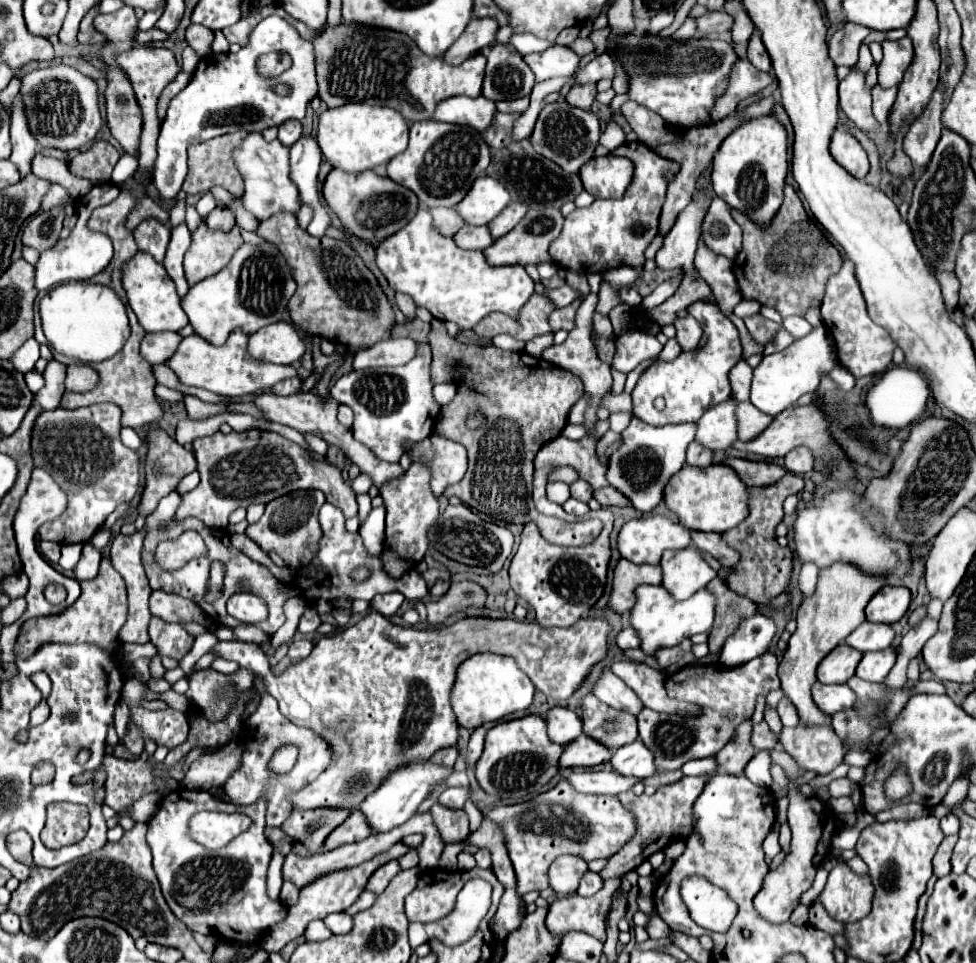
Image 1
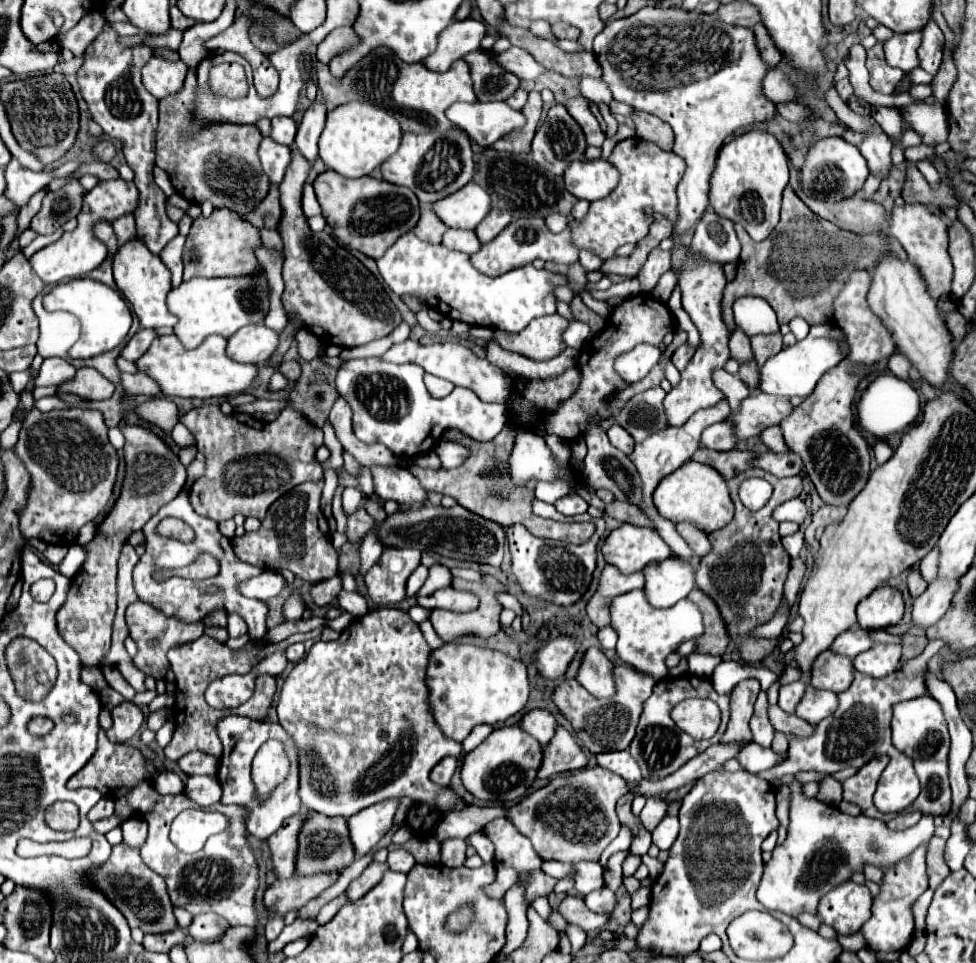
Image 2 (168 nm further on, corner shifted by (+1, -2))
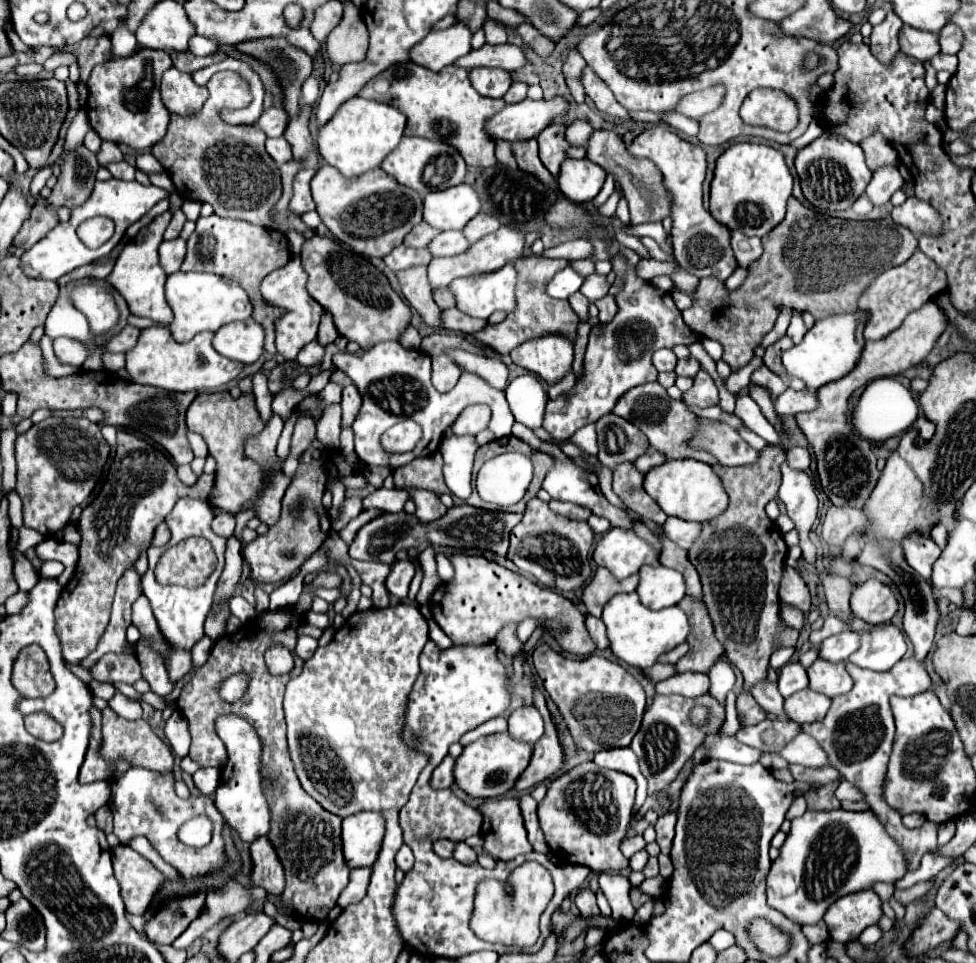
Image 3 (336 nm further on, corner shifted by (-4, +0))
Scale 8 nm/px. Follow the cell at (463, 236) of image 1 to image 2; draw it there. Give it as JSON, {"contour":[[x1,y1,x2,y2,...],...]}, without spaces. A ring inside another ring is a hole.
{"contour":[[446,230,442,236,442,246,464,254,474,254,480,250,480,240,476,238,474,230]]}

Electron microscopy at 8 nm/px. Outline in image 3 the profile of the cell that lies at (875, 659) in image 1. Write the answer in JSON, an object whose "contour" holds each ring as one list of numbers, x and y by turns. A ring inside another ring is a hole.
{"contour":[[893,624,873,626,871,632,861,634,861,648,849,656,849,662,859,668,877,672,891,670,907,652,905,636]]}

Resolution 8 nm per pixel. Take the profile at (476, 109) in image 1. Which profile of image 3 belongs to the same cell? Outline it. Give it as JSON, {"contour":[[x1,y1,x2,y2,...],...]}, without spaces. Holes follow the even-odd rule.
{"contour":[[561,98,555,100,523,100,517,104,505,104,501,112,485,120,485,132,493,140,527,140,537,136,543,128,549,126,551,118,563,114,567,102]]}

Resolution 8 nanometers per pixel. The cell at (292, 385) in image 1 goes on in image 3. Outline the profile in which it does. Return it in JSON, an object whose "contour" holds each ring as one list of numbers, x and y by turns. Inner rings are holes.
{"contour":[[313,340,313,342,309,342,299,354,297,354,297,362,301,364,301,366,315,366,315,364,319,364,319,360,323,358,323,352,325,352,325,348,317,342,317,340]]}

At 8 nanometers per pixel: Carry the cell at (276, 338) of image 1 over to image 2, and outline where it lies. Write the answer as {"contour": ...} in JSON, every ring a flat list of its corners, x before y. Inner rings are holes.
{"contour":[[248,324,228,338,226,354,236,362,264,364,278,348,278,334,264,324]]}

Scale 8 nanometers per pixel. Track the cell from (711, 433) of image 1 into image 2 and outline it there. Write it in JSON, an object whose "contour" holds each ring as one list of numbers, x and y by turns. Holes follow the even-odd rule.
{"contour":[[756,392,740,404,738,414,730,414,728,418,736,422,736,436,740,440,746,440,758,436,768,426,780,424,788,414,792,414,792,410,794,406,790,404,790,398]]}

